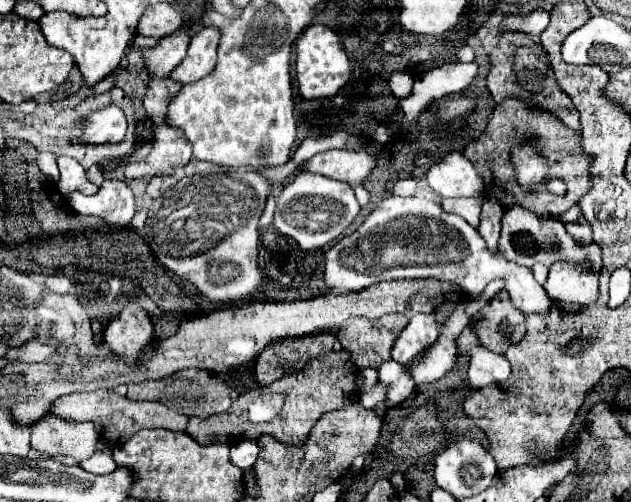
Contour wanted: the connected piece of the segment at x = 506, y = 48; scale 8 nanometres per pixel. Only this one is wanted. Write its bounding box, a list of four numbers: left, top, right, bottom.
[487,32,579,130]

